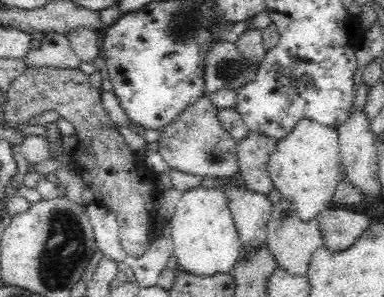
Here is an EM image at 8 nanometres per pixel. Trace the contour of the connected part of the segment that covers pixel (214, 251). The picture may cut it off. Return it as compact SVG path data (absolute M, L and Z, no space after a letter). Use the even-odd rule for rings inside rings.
M201 183L187 188L176 205L170 221L173 255L178 260L178 266L195 275L229 273L243 256L243 243L239 238L226 190L222 187L207 188Z

